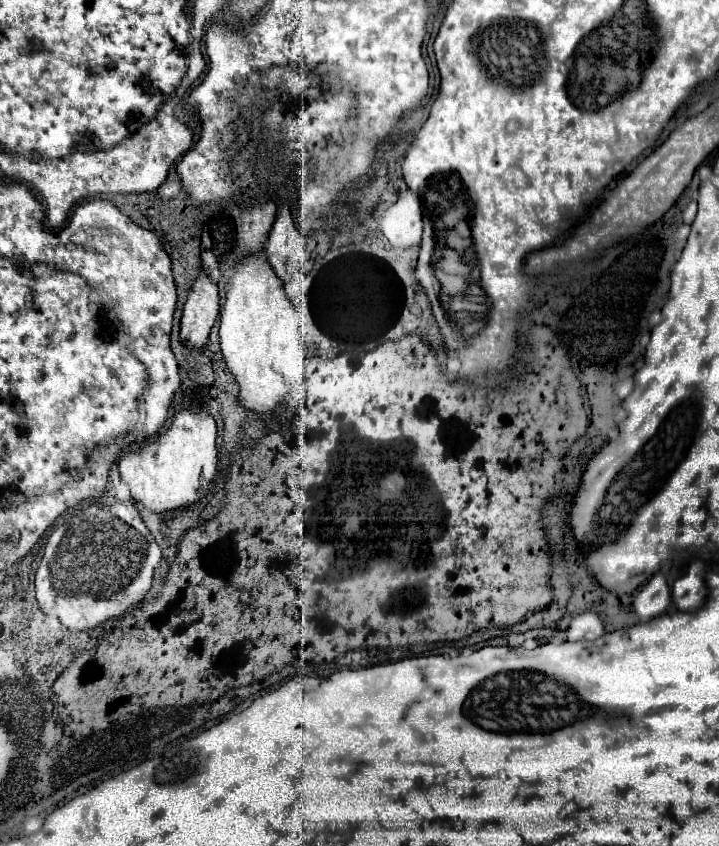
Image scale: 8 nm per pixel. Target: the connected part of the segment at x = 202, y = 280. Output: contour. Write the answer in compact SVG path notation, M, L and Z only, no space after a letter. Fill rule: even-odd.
M202 271L196 277L188 293L188 301L184 305L180 339L186 345L192 345L196 349L204 347L208 341L210 329L218 317L218 307L220 307L218 285L206 271Z

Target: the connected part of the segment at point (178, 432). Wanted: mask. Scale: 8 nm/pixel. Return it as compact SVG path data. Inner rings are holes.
M184 407L172 425L136 451L120 457L120 477L128 483L132 499L150 511L170 511L196 503L216 473L216 421L200 407Z

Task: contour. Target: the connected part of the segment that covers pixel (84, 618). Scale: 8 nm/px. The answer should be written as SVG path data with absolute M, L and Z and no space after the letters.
M96 497L50 533L36 571L38 605L44 613L54 613L72 631L94 629L144 599L158 561L160 547L144 525L136 503Z

